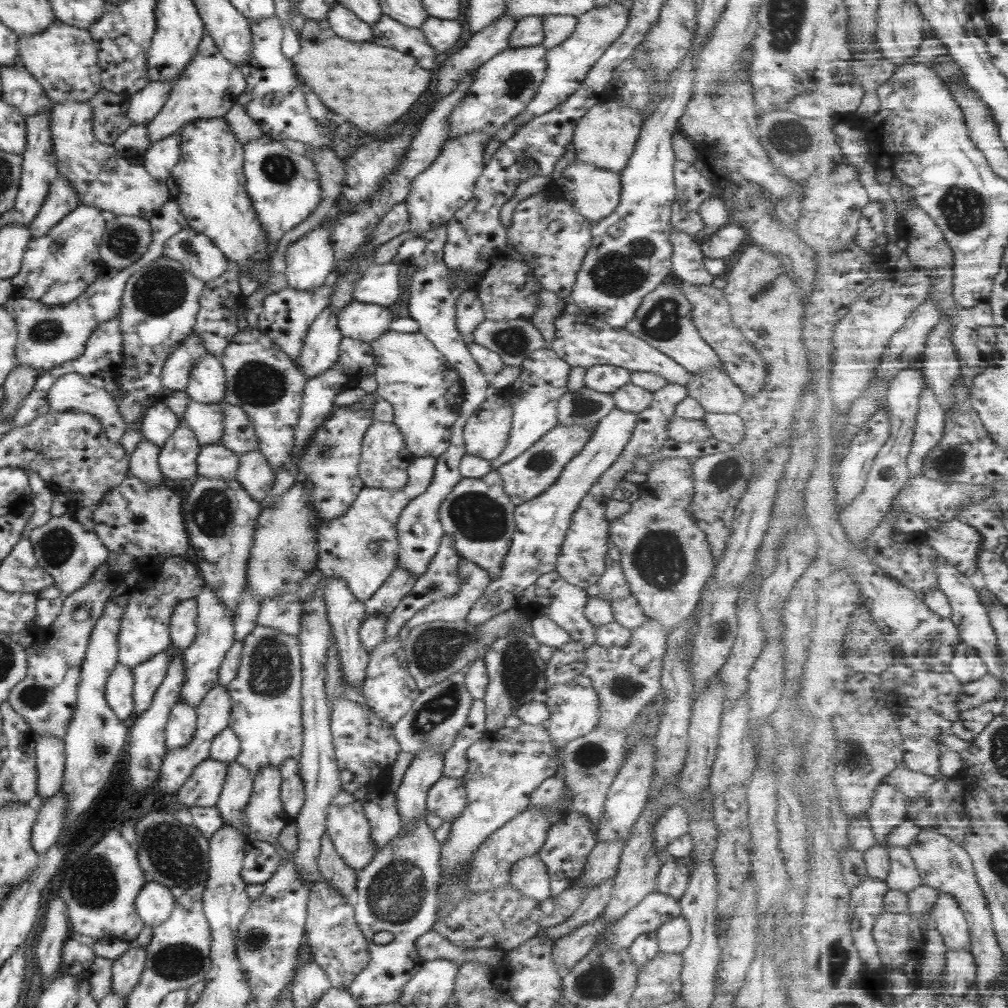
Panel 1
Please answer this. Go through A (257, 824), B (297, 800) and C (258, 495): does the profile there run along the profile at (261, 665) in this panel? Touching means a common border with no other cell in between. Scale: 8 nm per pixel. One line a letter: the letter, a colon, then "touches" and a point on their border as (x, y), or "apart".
A: touches (264, 766)
B: touches (286, 759)
C: apart

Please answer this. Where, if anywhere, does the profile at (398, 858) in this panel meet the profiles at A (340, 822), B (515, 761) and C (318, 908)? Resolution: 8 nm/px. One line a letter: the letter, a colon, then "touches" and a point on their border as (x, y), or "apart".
A: touches (367, 862)
B: touches (438, 864)
C: touches (365, 946)

